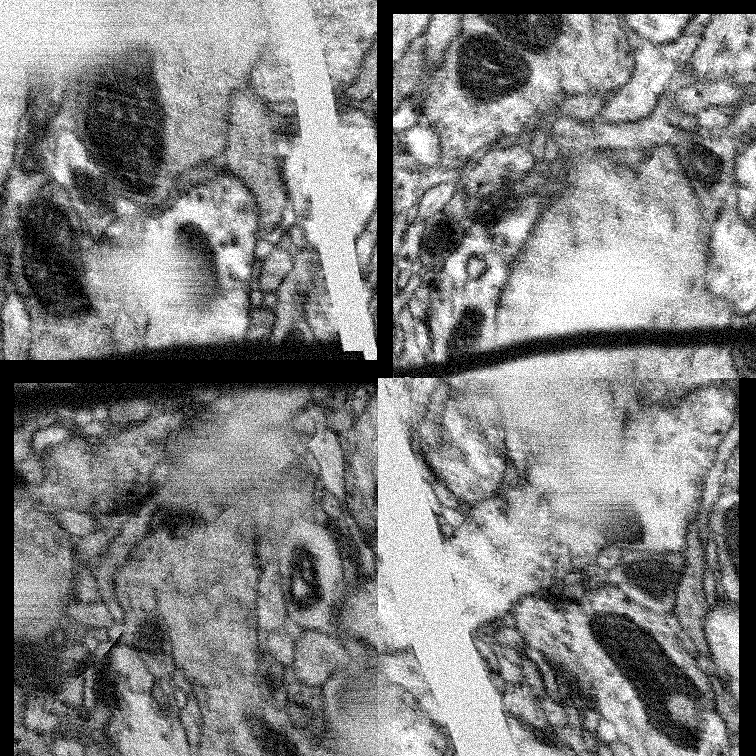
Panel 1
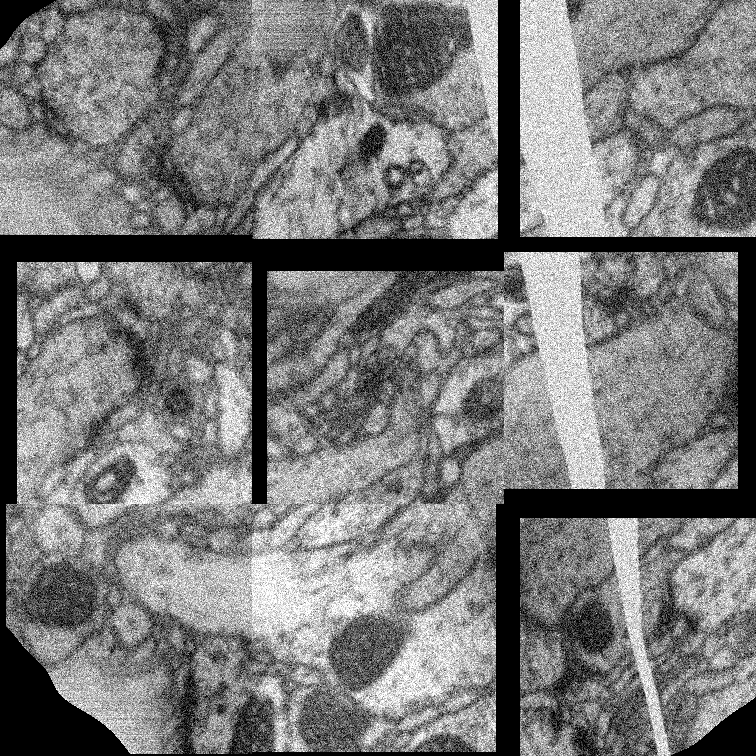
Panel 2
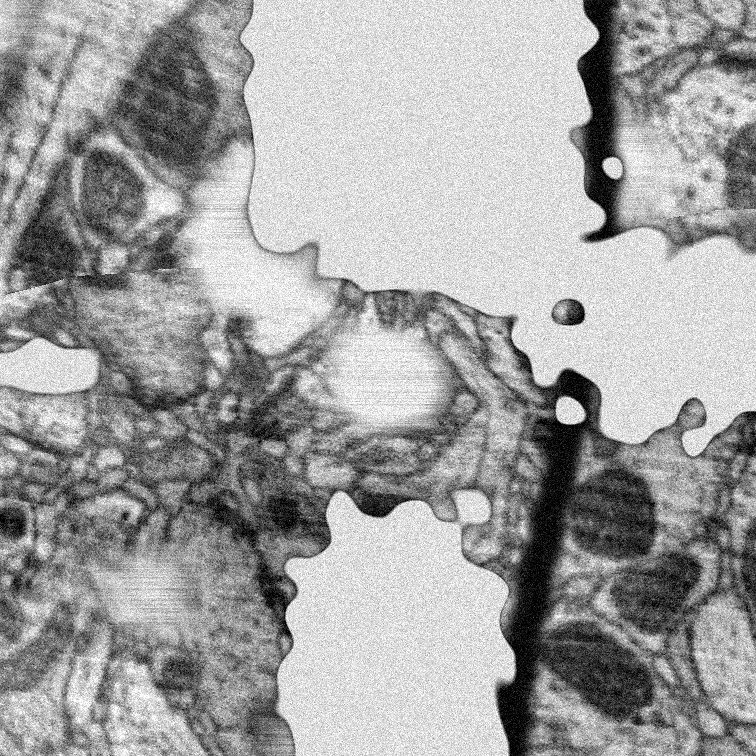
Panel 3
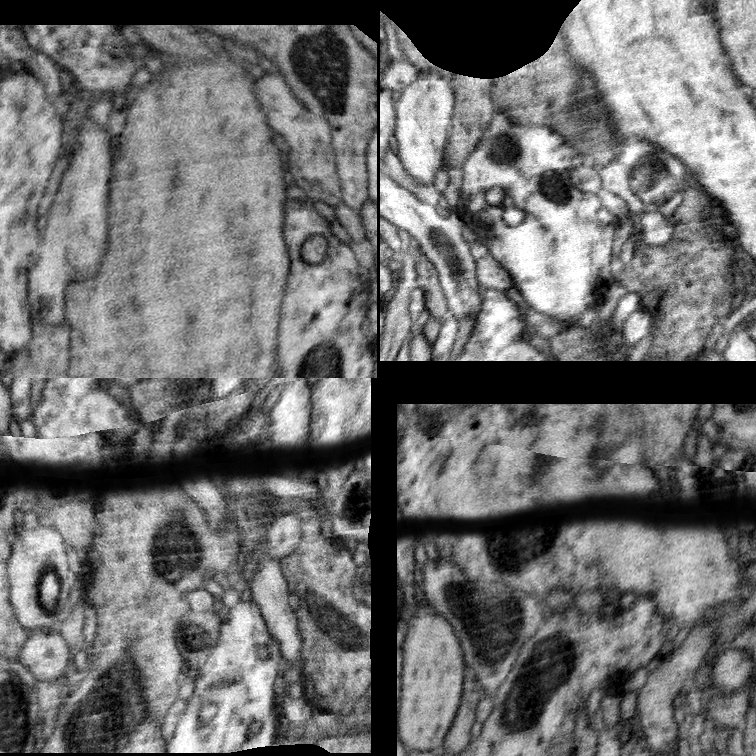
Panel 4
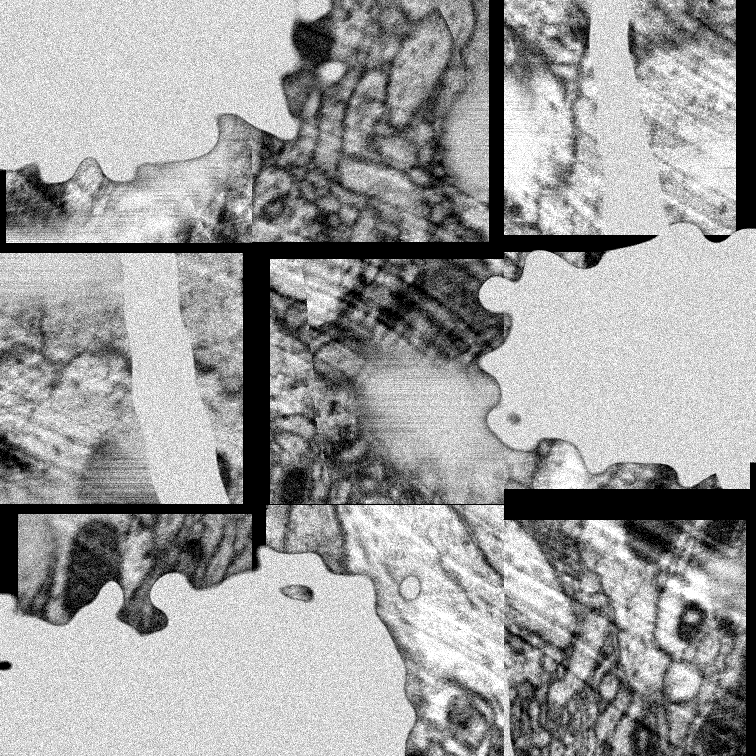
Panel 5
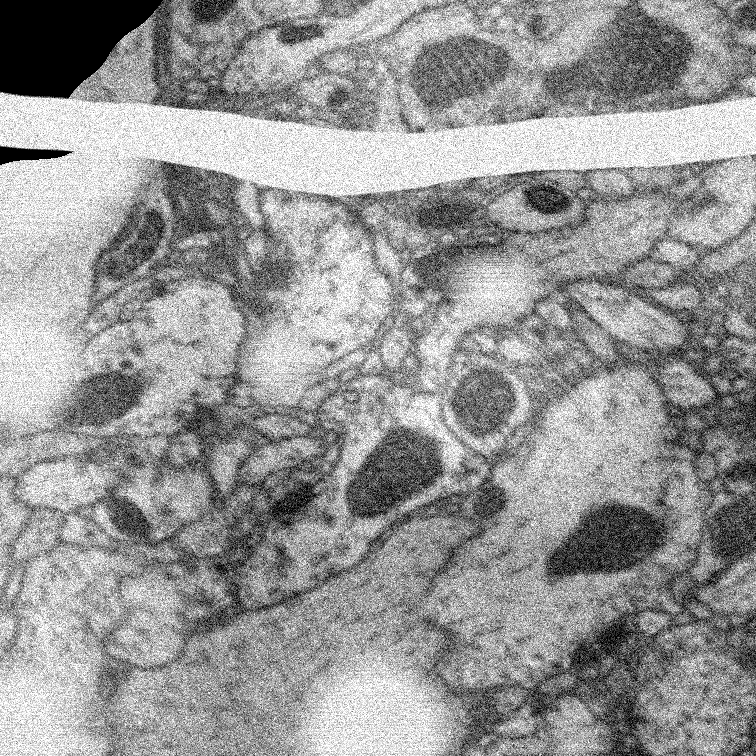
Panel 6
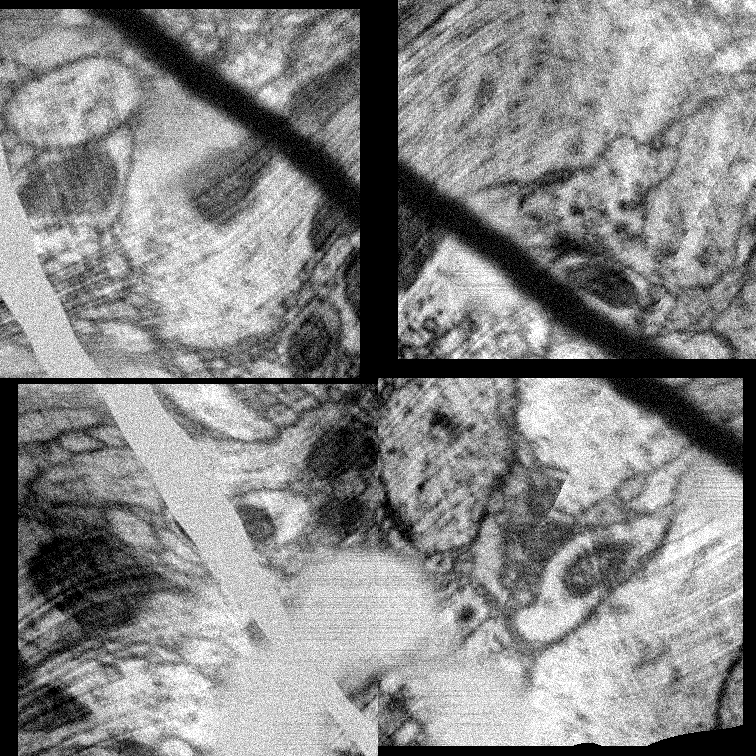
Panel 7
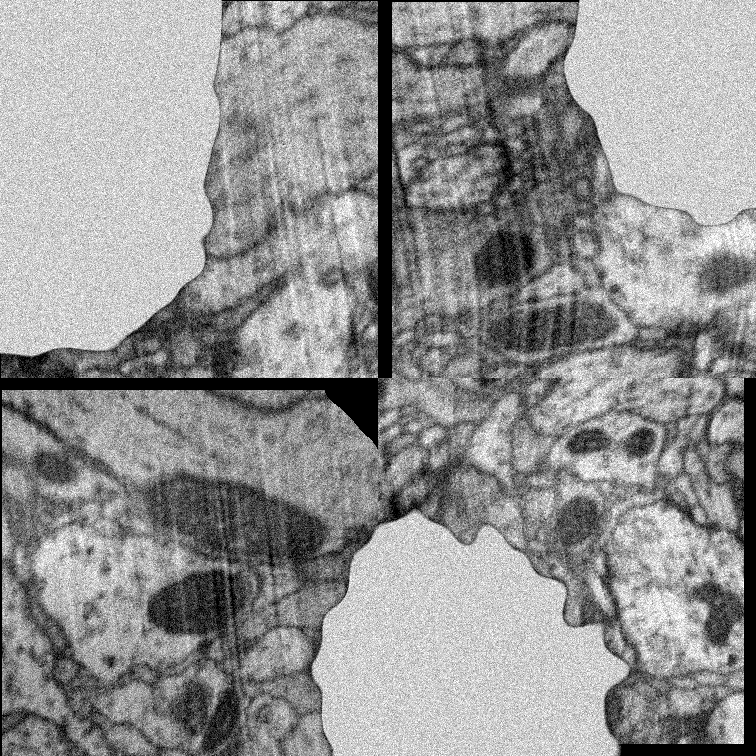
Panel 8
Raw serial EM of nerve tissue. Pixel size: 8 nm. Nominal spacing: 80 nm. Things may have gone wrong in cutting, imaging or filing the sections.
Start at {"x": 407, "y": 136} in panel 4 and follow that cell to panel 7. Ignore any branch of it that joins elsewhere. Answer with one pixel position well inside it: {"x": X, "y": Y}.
{"x": 698, "y": 354}

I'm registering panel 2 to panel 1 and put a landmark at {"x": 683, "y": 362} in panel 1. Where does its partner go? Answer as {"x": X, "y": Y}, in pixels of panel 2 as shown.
{"x": 533, "y": 571}

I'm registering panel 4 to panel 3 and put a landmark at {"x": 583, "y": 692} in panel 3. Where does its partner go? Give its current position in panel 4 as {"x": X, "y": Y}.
{"x": 546, "y": 712}

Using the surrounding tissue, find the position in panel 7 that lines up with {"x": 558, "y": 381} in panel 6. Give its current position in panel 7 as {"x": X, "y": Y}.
{"x": 256, "y": 355}

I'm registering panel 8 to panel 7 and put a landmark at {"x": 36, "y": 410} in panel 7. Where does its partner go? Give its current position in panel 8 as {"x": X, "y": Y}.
{"x": 410, "y": 116}

